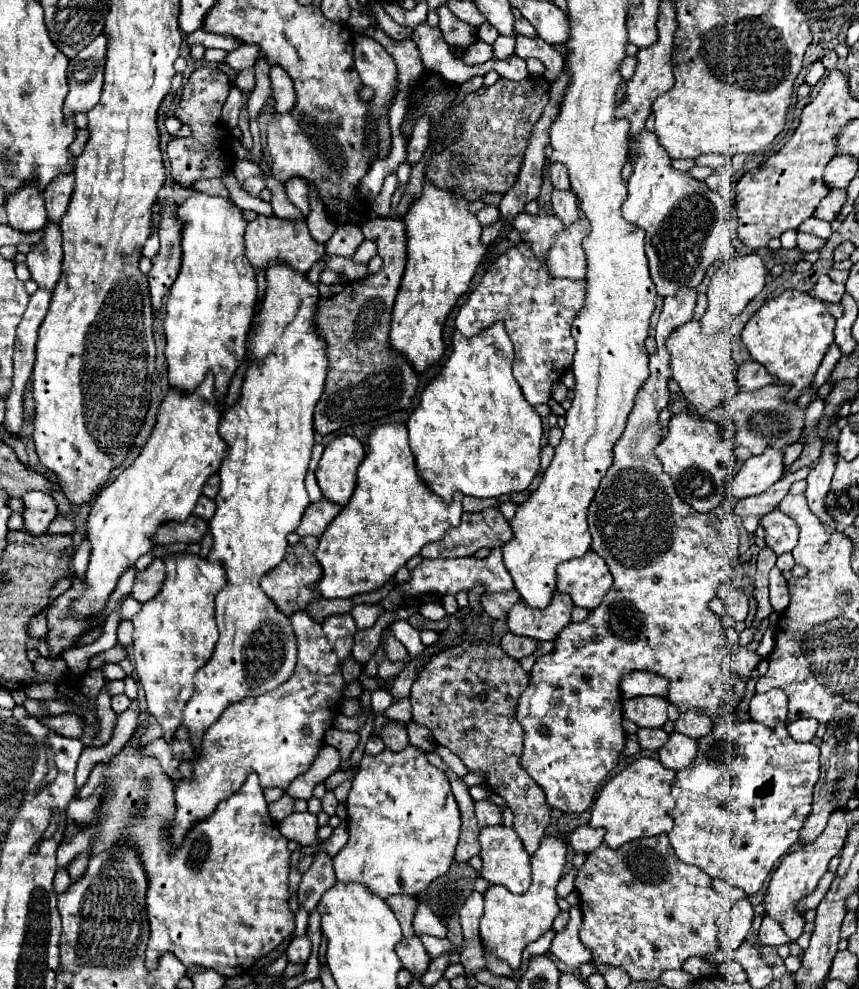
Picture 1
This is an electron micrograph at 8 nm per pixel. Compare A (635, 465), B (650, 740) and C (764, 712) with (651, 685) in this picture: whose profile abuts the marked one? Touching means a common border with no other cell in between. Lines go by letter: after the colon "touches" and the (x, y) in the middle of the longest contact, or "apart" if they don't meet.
A: touches (644, 670)
B: apart
C: apart

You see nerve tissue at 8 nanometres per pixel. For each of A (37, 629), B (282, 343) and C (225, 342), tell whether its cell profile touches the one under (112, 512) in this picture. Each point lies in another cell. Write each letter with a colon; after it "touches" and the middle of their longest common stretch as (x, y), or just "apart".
A: touches (47, 622)
B: touches (223, 439)
C: touches (199, 384)

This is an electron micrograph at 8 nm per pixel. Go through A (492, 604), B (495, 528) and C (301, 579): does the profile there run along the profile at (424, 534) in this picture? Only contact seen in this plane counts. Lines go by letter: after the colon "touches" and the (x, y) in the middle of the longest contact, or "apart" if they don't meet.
A: apart
B: touches (443, 534)
C: touches (321, 569)

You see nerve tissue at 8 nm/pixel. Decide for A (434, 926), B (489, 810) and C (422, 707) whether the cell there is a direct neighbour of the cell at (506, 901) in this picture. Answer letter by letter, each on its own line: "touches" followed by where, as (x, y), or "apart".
A: apart
B: apart
C: touches (538, 845)

